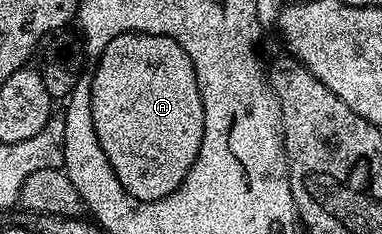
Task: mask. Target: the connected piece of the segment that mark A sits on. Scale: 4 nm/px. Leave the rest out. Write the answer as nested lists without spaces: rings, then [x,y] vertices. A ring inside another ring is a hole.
[[[126,32],[121,33],[108,43],[104,52],[99,54],[96,61],[97,67],[94,77],[90,79],[93,87],[92,91],[92,115],[93,125],[96,127],[97,138],[100,139],[100,145],[104,148],[104,153],[112,165],[116,177],[120,179],[121,185],[133,198],[140,199],[142,202],[159,201],[172,194],[182,185],[182,181],[187,177],[192,163],[199,153],[200,143],[203,141],[203,101],[199,93],[199,83],[196,79],[195,65],[189,58],[187,51],[180,43],[176,43],[170,36],[152,35],[151,33]]]

